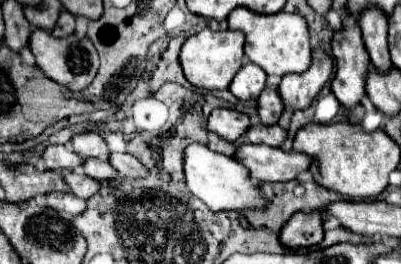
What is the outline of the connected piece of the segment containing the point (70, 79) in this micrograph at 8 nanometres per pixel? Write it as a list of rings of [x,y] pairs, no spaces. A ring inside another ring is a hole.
[[[34,28],[30,34],[30,42],[28,42],[34,58],[36,58],[36,66],[54,82],[64,84],[70,90],[84,90],[96,76],[98,72],[98,52],[92,44],[92,40],[88,36],[78,36],[76,32],[64,36],[64,38],[54,38],[48,30],[44,28]]]

